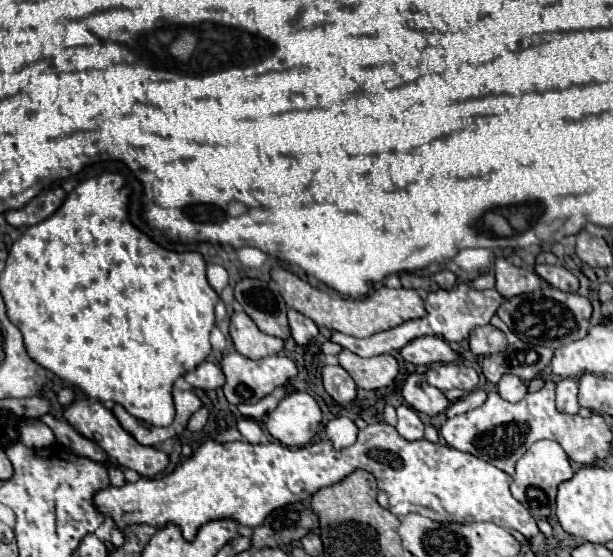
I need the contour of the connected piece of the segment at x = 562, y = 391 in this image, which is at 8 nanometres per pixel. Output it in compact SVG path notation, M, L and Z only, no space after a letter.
M563 378L557 384L557 410L565 414L577 414L579 404L577 404L577 382L571 378Z

